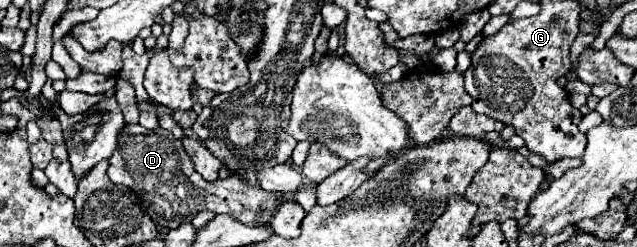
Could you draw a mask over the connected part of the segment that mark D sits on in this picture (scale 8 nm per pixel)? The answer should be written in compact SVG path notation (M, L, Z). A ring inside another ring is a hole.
M125 123L123 133L119 133L117 151L109 159L107 175L113 183L135 189L147 205L147 213L165 229L175 229L179 223L191 221L199 211L213 211L217 215L231 213L245 225L267 225L285 201L279 193L267 193L261 187L249 185L239 173L231 173L227 179L217 179L215 183L203 181L203 177L193 169L193 161L185 153L181 141L161 127L149 131L141 125ZM125 147L127 153L119 153L119 149Z

